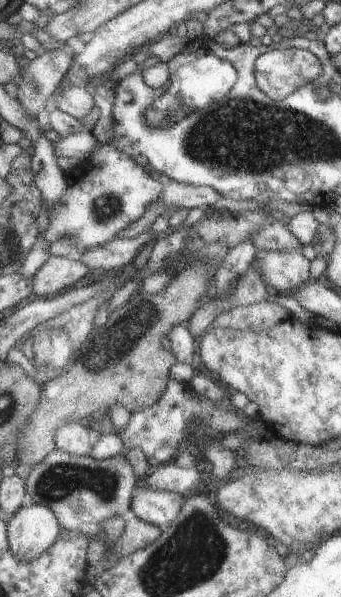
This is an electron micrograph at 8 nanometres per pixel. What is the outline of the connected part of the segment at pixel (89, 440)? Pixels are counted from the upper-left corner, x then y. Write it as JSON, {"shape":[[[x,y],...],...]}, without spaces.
{"shape":[[[66,422],[54,434],[56,450],[74,456],[88,456],[96,442],[98,442],[98,432],[90,432],[82,422]]]}

